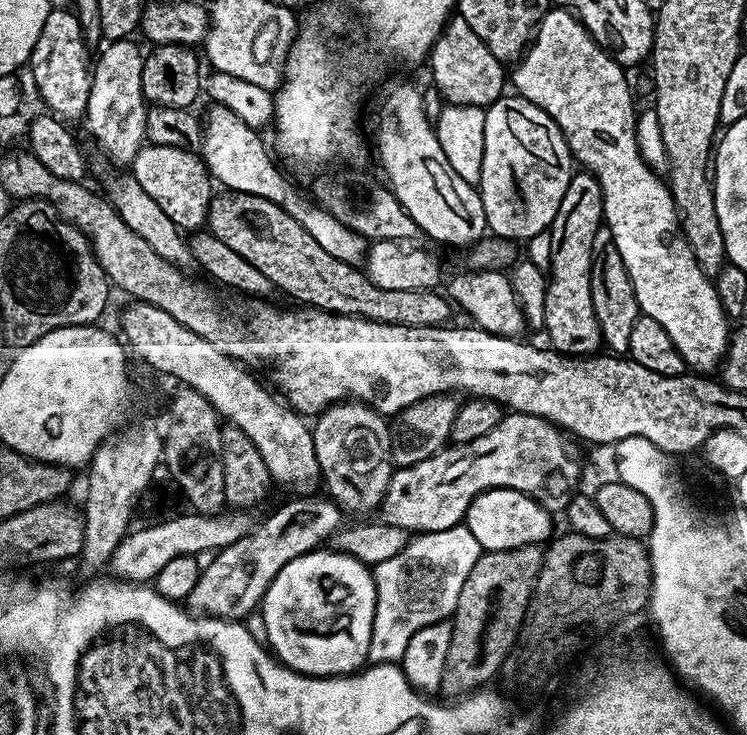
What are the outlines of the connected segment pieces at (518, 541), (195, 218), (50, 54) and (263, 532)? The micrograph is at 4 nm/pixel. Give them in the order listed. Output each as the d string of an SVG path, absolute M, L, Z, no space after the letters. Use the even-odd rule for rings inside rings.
M491 488L473 498L463 523L467 524L470 534L478 538L484 552L497 552L531 544L543 545L553 535L552 520L553 513L532 496L509 488Z
M145 143L130 165L130 174L138 186L142 186L142 190L146 190L146 194L150 194L158 206L162 206L170 222L177 224L181 230L200 230L205 227L208 207L214 195L214 180L195 151Z
M52 8L49 11L46 23L42 25L42 34L38 34L38 42L32 51L31 68L32 80L48 107L45 109L65 122L79 121L90 98L92 68L75 11L68 8Z
M306 494L300 500L292 500L276 508L264 521L257 523L238 542L219 549L207 565L201 567L200 577L190 590L186 601L193 613L216 616L219 620L243 621L252 611L261 607L270 582L294 558L307 552L315 552L323 542L331 541L332 535L342 527L342 513L338 505L323 495Z

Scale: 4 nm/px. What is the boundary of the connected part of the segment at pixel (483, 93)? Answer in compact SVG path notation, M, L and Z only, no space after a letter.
M459 14L453 15L440 31L440 37L434 42L430 53L431 64L432 80L449 104L487 109L488 105L505 95L505 65L498 58L494 58L494 54L490 54L486 42L482 42L482 38L478 38L478 34L470 30L466 18Z

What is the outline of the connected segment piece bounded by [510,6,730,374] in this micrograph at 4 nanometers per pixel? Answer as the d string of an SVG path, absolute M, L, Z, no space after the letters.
M559 6L549 7L547 14L540 19L540 25L524 53L520 57L516 68L511 69L510 84L523 100L529 100L534 106L538 106L546 113L550 119L562 130L562 134L568 143L568 149L572 152L572 159L583 171L591 172L596 177L598 186L602 190L602 202L604 203L604 224L606 232L612 235L611 247L618 254L622 254L622 262L626 262L626 270L630 274L630 282L634 286L634 294L638 298L638 306L643 315L654 318L654 322L658 322L658 326L662 326L662 330L666 330L666 334L670 334L670 342L674 342L674 346L678 350L678 354L682 354L685 365L689 369L695 370L700 374L711 373L711 368L719 369L728 350L728 338L730 335L730 318L722 310L722 302L716 293L715 283L702 270L702 266L698 266L698 258L694 258L694 252L690 250L690 246L686 242L684 232L680 229L680 219L676 213L676 203L672 197L671 187L663 179L660 180L655 176L653 165L644 161L644 155L640 152L640 144L636 141L636 117L638 108L632 105L632 92L628 89L628 80L624 77L625 69L616 61L615 56L609 54L605 49L597 44L596 39L584 29L584 25L573 13L567 8Z

